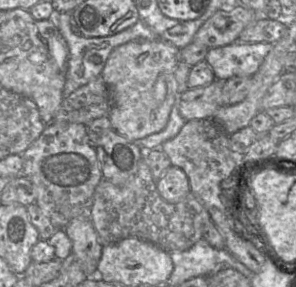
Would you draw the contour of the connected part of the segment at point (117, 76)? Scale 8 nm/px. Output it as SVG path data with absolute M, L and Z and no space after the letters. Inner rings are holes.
M162 39L133 41L116 48L109 56L101 77L108 87L111 127L130 142L162 131L178 100L174 72L180 62L180 49Z

